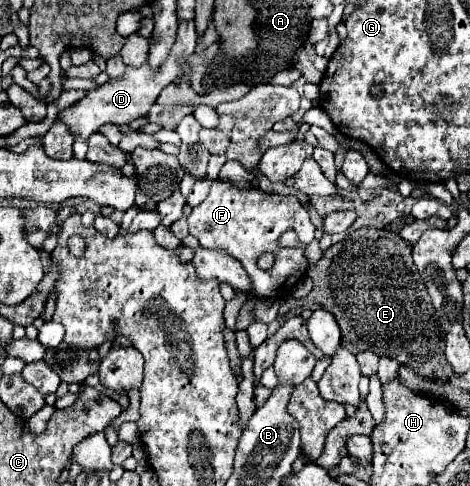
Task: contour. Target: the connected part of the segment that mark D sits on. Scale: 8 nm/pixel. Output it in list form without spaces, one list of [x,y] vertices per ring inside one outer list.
[[[194,19],[190,21],[178,21],[178,33],[176,33],[176,41],[168,53],[168,59],[158,67],[158,71],[150,69],[148,61],[140,67],[126,67],[124,75],[118,79],[110,79],[108,83],[86,91],[86,95],[76,101],[74,105],[66,107],[64,111],[60,111],[60,115],[56,117],[58,121],[62,121],[68,127],[68,133],[74,139],[80,139],[80,135],[92,135],[96,133],[102,125],[106,123],[114,123],[114,125],[122,125],[122,123],[132,123],[140,117],[146,117],[150,107],[156,103],[160,91],[172,83],[182,71],[182,63],[188,61],[188,57],[194,53],[196,47],[196,23]]]

